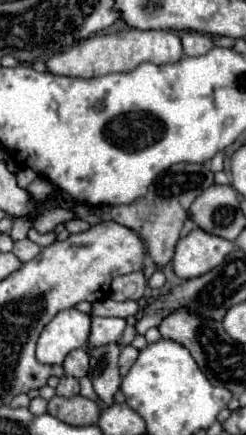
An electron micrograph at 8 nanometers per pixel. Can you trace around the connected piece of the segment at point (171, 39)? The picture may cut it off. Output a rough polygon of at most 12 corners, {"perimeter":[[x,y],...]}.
{"perimeter":[[171,30],[96,34],[50,56],[52,74],[96,78],[178,62]]}

